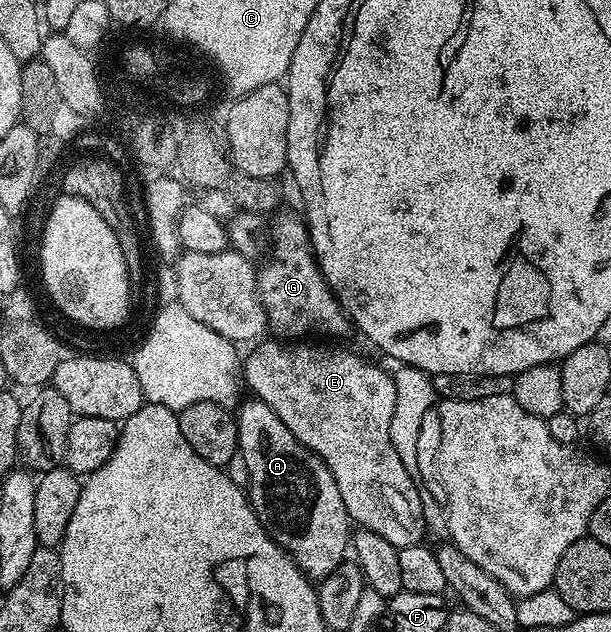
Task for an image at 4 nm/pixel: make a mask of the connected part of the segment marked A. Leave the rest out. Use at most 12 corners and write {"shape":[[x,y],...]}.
{"shape":[[256,398],[236,409],[249,505],[310,580],[346,563],[335,478]]}

